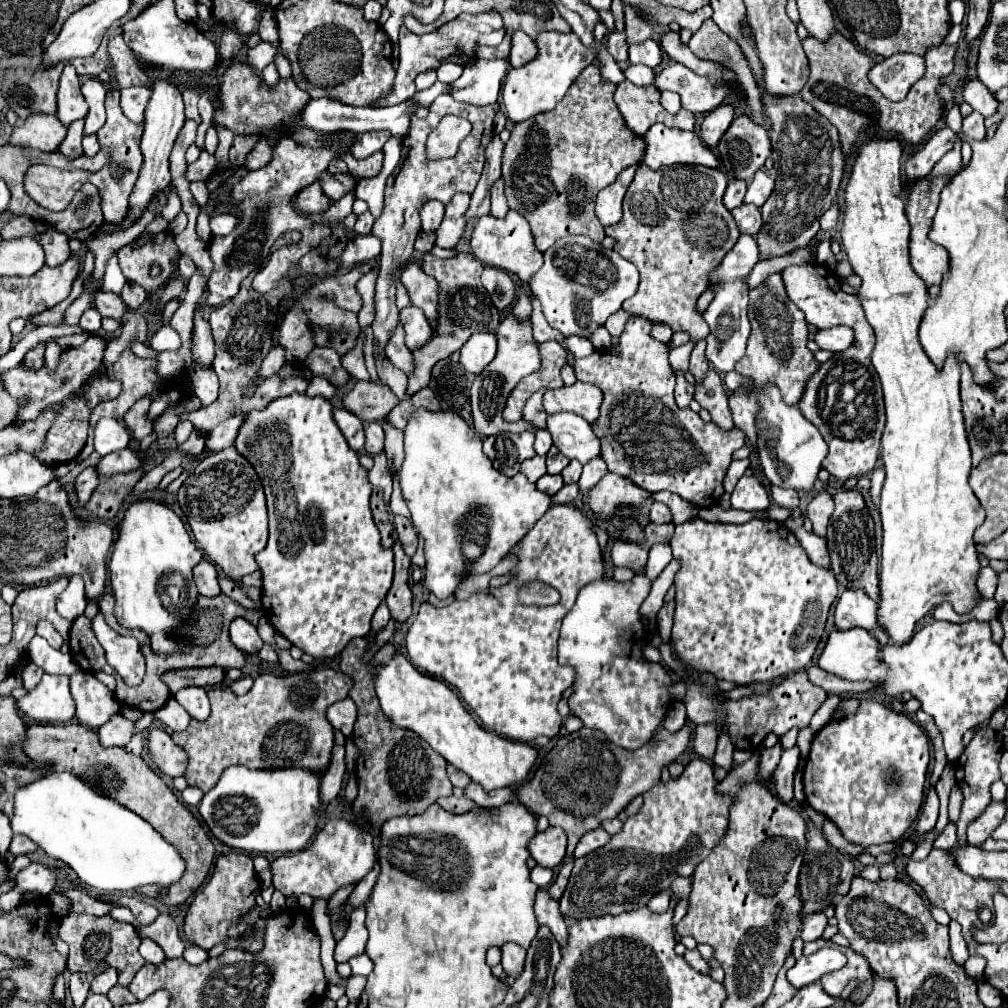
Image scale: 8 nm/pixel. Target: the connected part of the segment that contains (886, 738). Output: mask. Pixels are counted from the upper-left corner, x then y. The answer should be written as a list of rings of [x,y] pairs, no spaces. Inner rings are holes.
[[[862,698],[856,714],[830,720],[814,738],[804,768],[806,802],[828,816],[850,842],[864,846],[896,842],[910,830],[920,814],[924,800],[924,782],[930,762],[930,746],[924,730],[902,712],[888,710],[884,704]]]

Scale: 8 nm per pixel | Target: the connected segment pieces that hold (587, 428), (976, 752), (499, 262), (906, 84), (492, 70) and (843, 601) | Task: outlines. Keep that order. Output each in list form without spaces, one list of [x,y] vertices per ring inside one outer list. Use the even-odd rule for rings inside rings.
[[[572,412],[548,414],[546,430],[552,434],[554,446],[570,460],[586,464],[590,458],[600,456],[600,442],[592,426]]]
[[[982,726],[976,732],[976,736],[970,740],[970,744],[966,746],[966,750],[962,752],[962,756],[956,764],[956,782],[958,782],[960,790],[964,792],[964,804],[962,804],[960,824],[958,824],[958,836],[960,836],[958,846],[960,848],[966,846],[966,824],[976,820],[976,816],[980,816],[980,812],[984,812],[984,808],[992,800],[990,798],[990,784],[1000,778],[1000,770],[998,770],[1000,756],[1002,756],[1002,742],[998,740],[996,730],[992,730],[990,726]]]
[[[508,210],[504,220],[498,220],[494,216],[482,216],[472,232],[470,248],[472,248],[472,254],[486,266],[494,266],[494,268],[512,272],[522,282],[528,282],[530,276],[542,266],[542,252],[538,252],[534,246],[530,226],[524,220],[524,216],[520,216],[516,210]]]
[[[896,54],[888,60],[878,62],[870,70],[870,82],[888,98],[902,100],[914,80],[924,74],[924,58],[914,54]]]
[[[470,60],[462,76],[452,84],[442,84],[440,94],[448,92],[458,102],[472,106],[488,106],[498,102],[500,84],[508,72],[508,60]]]
[[[844,590],[834,610],[834,622],[838,630],[850,630],[856,626],[872,630],[876,628],[876,602],[860,590]]]

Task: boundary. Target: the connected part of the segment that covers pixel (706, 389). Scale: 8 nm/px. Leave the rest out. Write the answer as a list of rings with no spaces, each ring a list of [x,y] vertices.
[[[710,368],[708,376],[704,378],[704,384],[696,384],[696,392],[694,392],[694,400],[710,412],[712,422],[720,428],[720,430],[732,430],[732,414],[728,408],[728,392],[722,384],[720,374]]]

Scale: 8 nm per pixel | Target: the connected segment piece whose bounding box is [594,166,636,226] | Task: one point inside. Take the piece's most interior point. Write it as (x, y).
(608, 207)

